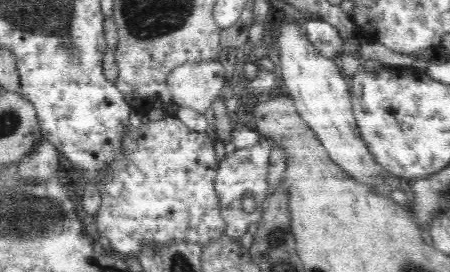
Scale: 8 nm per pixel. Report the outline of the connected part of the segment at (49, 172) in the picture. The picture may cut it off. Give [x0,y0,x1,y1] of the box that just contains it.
[16,139,61,181]

